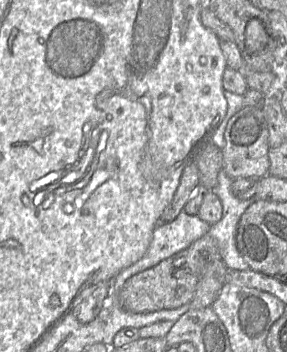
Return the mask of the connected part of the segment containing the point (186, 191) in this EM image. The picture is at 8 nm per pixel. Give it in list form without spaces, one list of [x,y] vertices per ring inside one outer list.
[[[191,161],[182,172],[180,183],[173,199],[162,212],[161,222],[173,221],[184,209],[185,204],[199,186],[198,168],[195,162]]]

